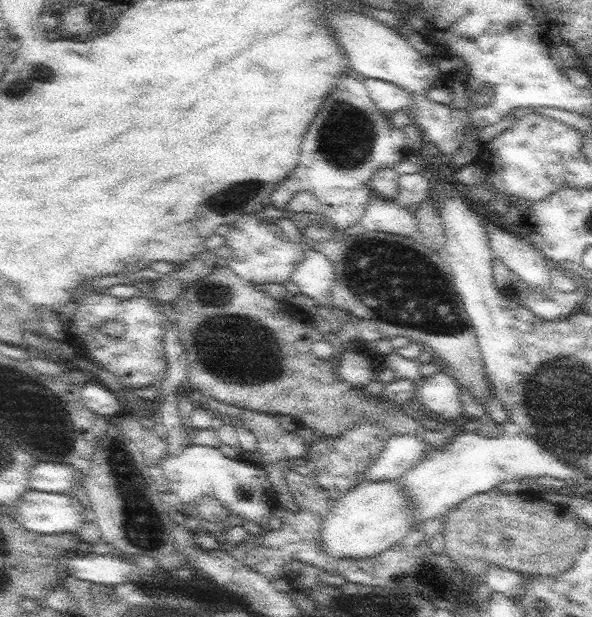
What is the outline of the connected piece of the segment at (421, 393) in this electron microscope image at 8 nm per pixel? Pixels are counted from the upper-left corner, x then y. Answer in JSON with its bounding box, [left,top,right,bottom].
[417,372,466,422]

